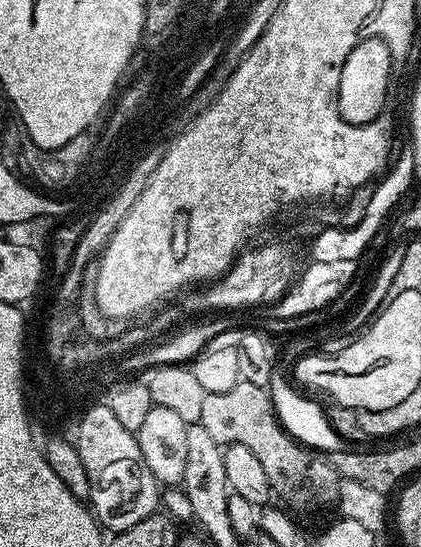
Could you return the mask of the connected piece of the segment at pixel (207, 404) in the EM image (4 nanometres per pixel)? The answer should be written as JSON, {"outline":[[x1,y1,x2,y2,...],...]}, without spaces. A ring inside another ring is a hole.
{"outline":[[241,381,223,394,206,393,199,422,217,444,246,446,262,463,274,495,281,496,289,505,313,506,326,500,326,492,332,496,338,493,339,476,335,469,281,427,273,411,272,397,265,388]]}

